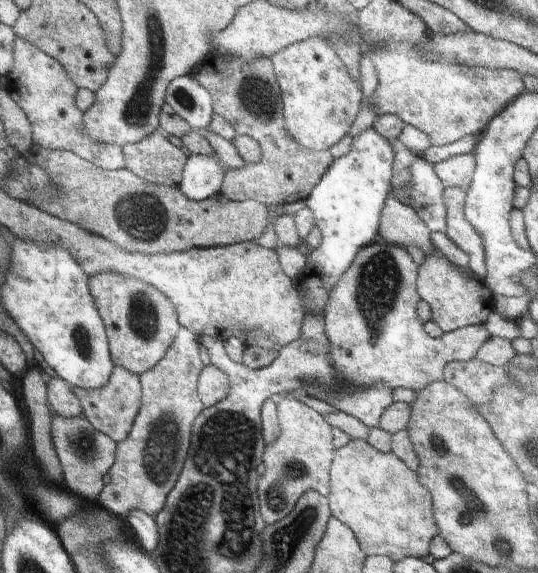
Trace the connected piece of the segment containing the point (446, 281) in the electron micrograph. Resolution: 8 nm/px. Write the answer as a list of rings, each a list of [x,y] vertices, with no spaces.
[[[426,255],[418,269],[417,293],[431,308],[431,320],[444,333],[469,327],[482,325],[488,315],[495,310],[495,298],[491,290],[480,279],[467,277],[458,267],[455,267],[444,255]]]

